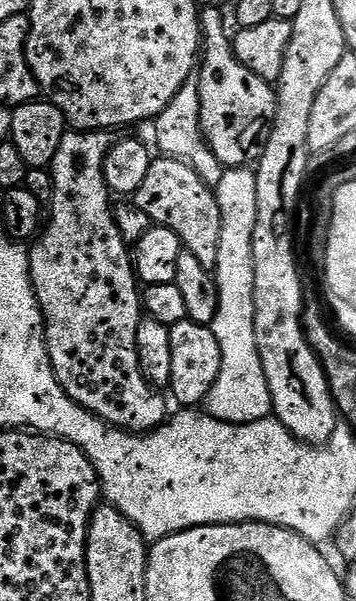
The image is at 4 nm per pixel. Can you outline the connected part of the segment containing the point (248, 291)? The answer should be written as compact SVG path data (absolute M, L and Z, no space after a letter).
M238 166L226 169L225 175L222 176L215 188L221 227L219 228L219 260L215 271L217 311L212 327L215 332L215 340L219 342L221 367L219 368L219 378L215 380L215 388L211 388L209 397L205 399L203 406L215 420L221 420L236 426L251 424L255 420L263 420L270 417L273 412L271 392L267 388L267 376L263 376L263 364L259 360L259 352L255 344L255 324L253 323L255 320L255 264L253 263L251 240L253 239L255 220L257 219L257 209L255 208L256 183L256 173L249 166Z

